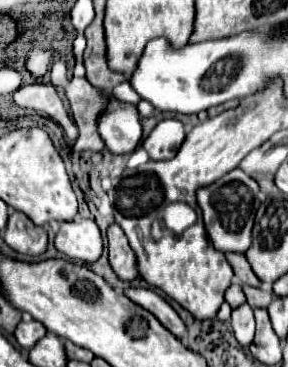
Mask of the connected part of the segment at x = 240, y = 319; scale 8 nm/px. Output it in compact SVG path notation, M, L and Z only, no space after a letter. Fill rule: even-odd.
M247 303L233 311L231 327L241 345L251 345L251 341L255 337L255 317L253 317L253 309Z

